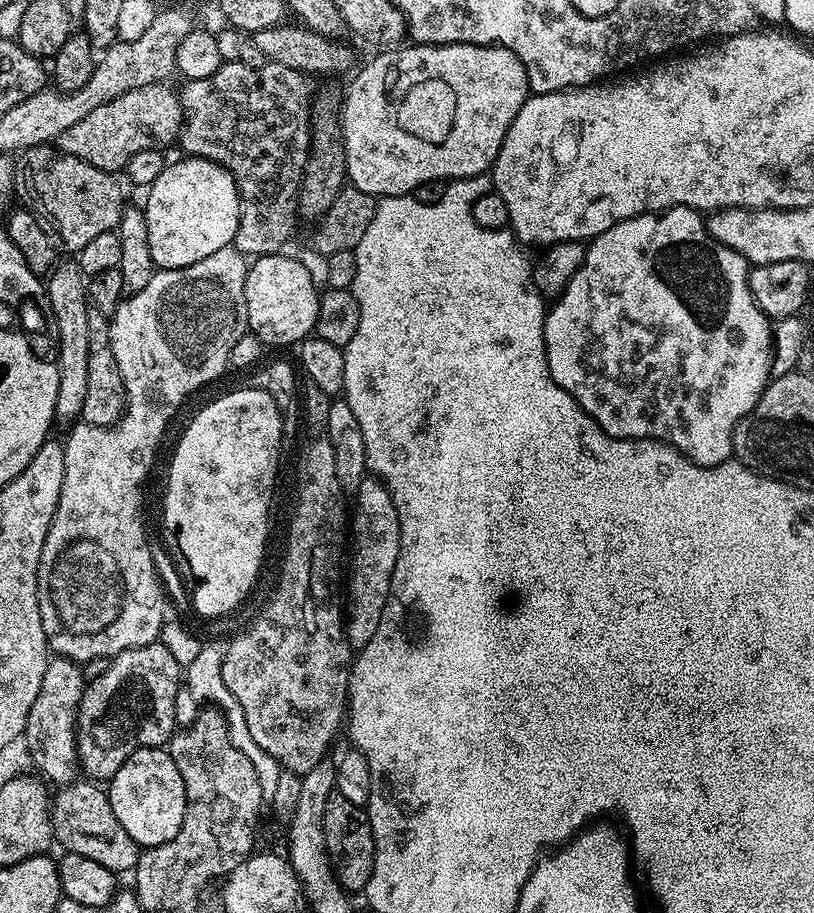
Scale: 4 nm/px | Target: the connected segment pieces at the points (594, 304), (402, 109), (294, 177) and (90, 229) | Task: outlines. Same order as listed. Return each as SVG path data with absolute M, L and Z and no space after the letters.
M665 208L662 212L635 216L629 220L618 222L614 226L610 226L610 230L606 230L602 234L592 237L590 243L585 247L582 266L578 266L574 278L570 278L570 282L564 287L563 292L555 297L553 304L556 305L554 305L553 308L551 305L551 308L544 317L544 345L546 346L546 354L548 355L548 372L551 373L552 379L555 380L556 385L570 393L571 396L580 403L580 409L582 409L587 416L592 416L594 422L598 422L598 426L607 436L615 436L622 440L659 440L665 444L672 445L677 452L688 457L689 460L693 460L695 464L701 464L707 468L725 464L732 456L732 435L736 429L736 424L746 414L750 414L750 410L756 405L758 398L764 393L764 387L768 385L772 370L774 328L768 317L765 316L764 312L761 311L754 302L752 291L748 285L749 271L750 265L748 261L742 258L742 254L738 254L734 250L722 246L722 242L710 238L705 217L697 212L695 208Z
M417 44L412 48L404 48L401 52L396 50L384 50L381 56L376 56L364 69L351 77L348 84L348 93L344 96L344 112L342 108L342 135L344 137L344 153L346 154L346 166L348 174L347 183L358 191L366 193L373 198L385 196L406 196L415 188L422 186L422 182L431 180L443 180L451 182L460 180L464 176L480 178L491 169L498 158L498 150L518 114L524 101L530 95L526 70L522 62L508 48L497 48L486 44Z
M224 62L221 63L220 68L218 70L214 70L214 74L210 74L210 78L202 78L201 80L189 80L183 86L184 89L179 89L178 95L180 98L180 104L184 108L184 127L180 129L180 134L178 137L179 147L185 148L185 153L188 156L201 156L203 160L209 160L210 162L214 162L215 164L221 164L227 172L232 173L232 177L234 178L234 182L236 183L236 189L240 192L240 225L238 226L238 230L236 231L236 239L234 241L234 247L236 251L241 252L246 258L255 258L257 256L271 256L273 254L279 253L281 251L280 248L284 243L287 242L288 238L291 236L292 231L295 230L296 224L298 225L298 209L296 206L296 196L300 193L300 184L304 180L304 167L306 166L306 162L308 161L308 157L310 155L310 145L312 142L312 121L310 119L310 103L308 104L308 84L309 81L306 79L305 73L299 72L298 70L290 70L290 66L282 66L281 64L273 64L271 62L265 62L261 68L251 68L250 66L246 66L242 62Z
M48 144L28 148L18 156L18 188L24 191L23 203L61 253L79 254L86 242L119 226L126 201L116 179L113 173L98 170L90 162L58 154Z

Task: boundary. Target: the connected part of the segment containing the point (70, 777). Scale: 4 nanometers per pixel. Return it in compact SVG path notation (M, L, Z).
M53 655L46 666L46 674L42 674L38 698L34 698L34 706L30 706L30 714L26 718L23 736L35 771L56 786L73 783L81 771L80 755L76 749L76 718L85 687L83 667L65 656Z

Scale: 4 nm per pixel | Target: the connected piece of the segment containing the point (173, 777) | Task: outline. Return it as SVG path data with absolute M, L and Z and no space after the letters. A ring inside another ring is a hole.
M163 747L139 748L130 754L130 758L122 762L118 774L107 781L106 791L110 798L110 810L114 810L126 834L130 834L141 849L156 848L178 834L186 810L186 790L171 752Z

